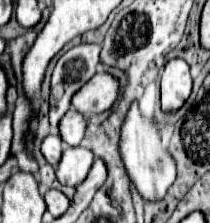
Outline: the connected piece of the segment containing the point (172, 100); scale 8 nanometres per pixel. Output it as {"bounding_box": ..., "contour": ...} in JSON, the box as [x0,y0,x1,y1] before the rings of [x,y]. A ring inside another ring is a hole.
{"bounding_box":[161,59,191,111],"contour":[[[169,59],[161,73],[161,107],[163,111],[179,109],[191,93],[189,65],[183,59]]]}

